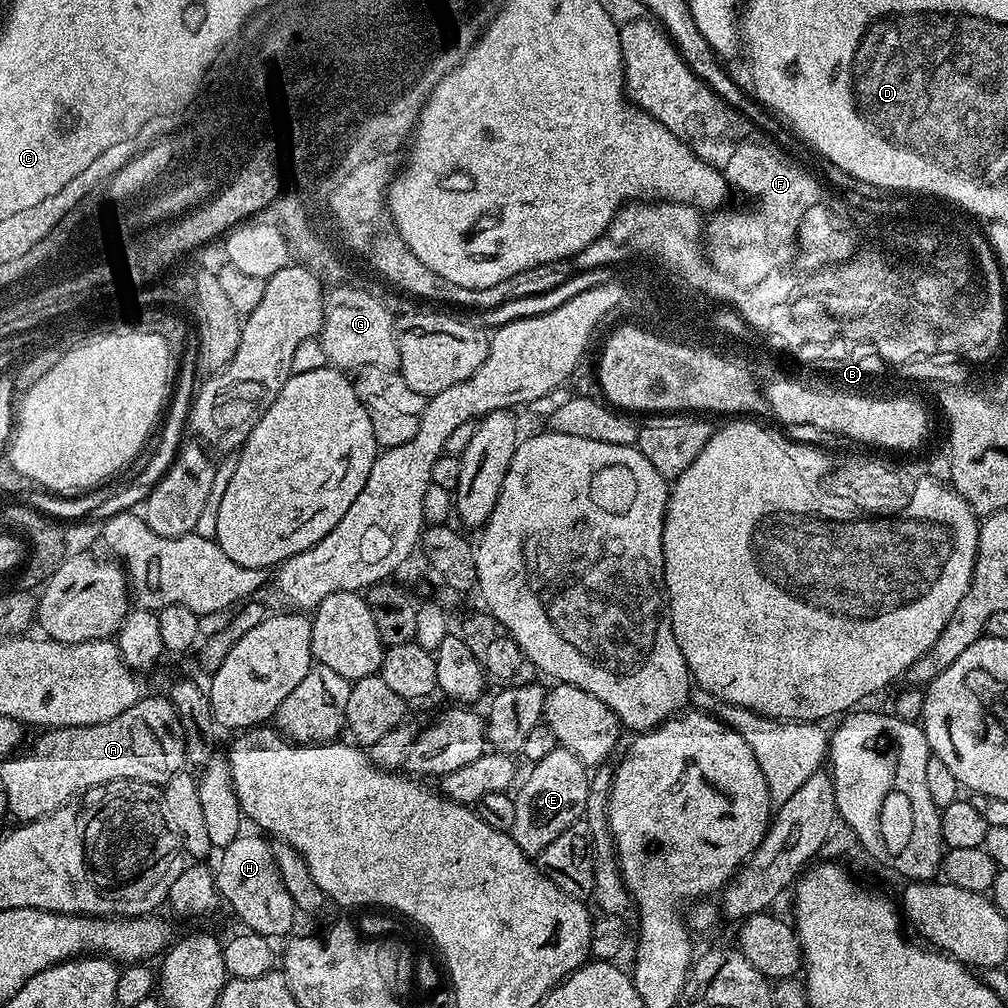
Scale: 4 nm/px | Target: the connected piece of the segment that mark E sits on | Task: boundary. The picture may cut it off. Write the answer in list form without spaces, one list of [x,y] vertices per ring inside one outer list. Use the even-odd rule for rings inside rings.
[[[559,746],[546,758],[533,763],[530,770],[532,773],[525,778],[524,785],[522,780],[514,792],[516,809],[510,835],[529,858],[536,858],[558,838],[558,834],[562,834],[562,830],[587,813],[590,772],[574,753]]]

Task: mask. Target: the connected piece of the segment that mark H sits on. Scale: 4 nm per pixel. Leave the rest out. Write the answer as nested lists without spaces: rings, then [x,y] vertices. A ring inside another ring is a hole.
[[[238,835],[219,853],[220,861],[214,864],[219,899],[232,907],[233,914],[244,923],[241,925],[247,931],[269,938],[287,937],[293,931],[298,909],[290,898],[290,890],[282,883],[282,874],[278,874],[272,844],[263,835],[255,835]]]

